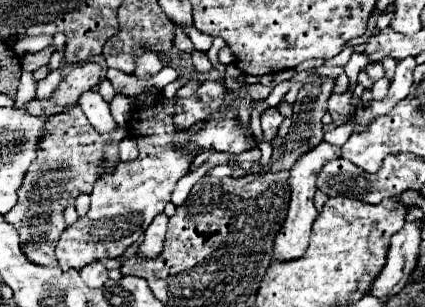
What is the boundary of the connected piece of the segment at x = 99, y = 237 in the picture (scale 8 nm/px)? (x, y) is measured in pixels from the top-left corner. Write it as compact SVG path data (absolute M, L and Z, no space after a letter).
M160 99L154 105L138 105L134 109L128 131L138 141L140 155L134 161L118 163L114 169L106 171L94 185L92 205L86 217L78 217L74 225L62 231L54 255L64 271L70 267L82 269L82 265L104 257L122 255L128 245L140 239L150 221L162 213L164 205L170 201L176 181L188 173L192 155L180 155L174 151L174 121L164 115L174 115L174 101Z

